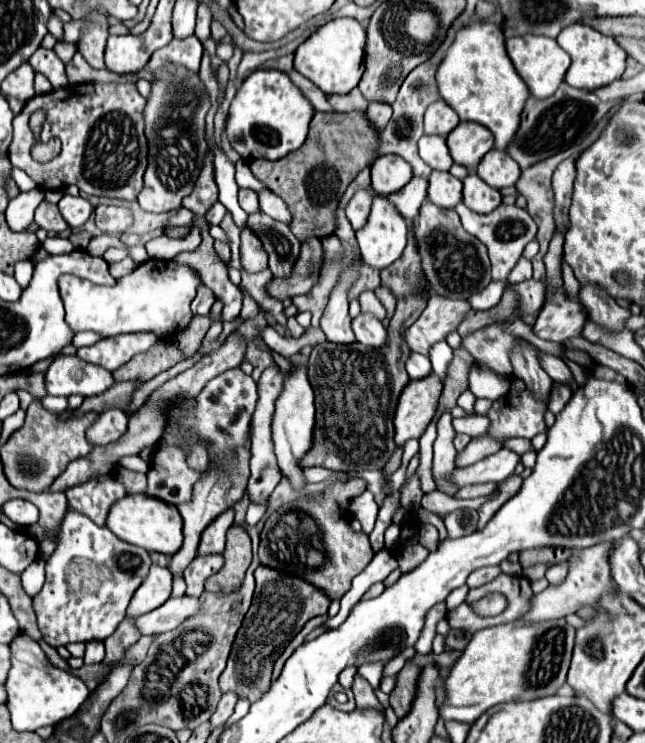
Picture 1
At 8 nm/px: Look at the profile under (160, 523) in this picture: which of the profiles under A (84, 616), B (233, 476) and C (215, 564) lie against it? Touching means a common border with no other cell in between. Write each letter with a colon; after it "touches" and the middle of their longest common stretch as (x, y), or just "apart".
A: touches (125, 540)
B: touches (182, 531)
C: apart

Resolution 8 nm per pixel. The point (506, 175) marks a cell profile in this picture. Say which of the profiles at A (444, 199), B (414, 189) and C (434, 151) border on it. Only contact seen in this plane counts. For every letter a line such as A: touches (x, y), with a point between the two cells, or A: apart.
A: apart
B: apart
C: apart

